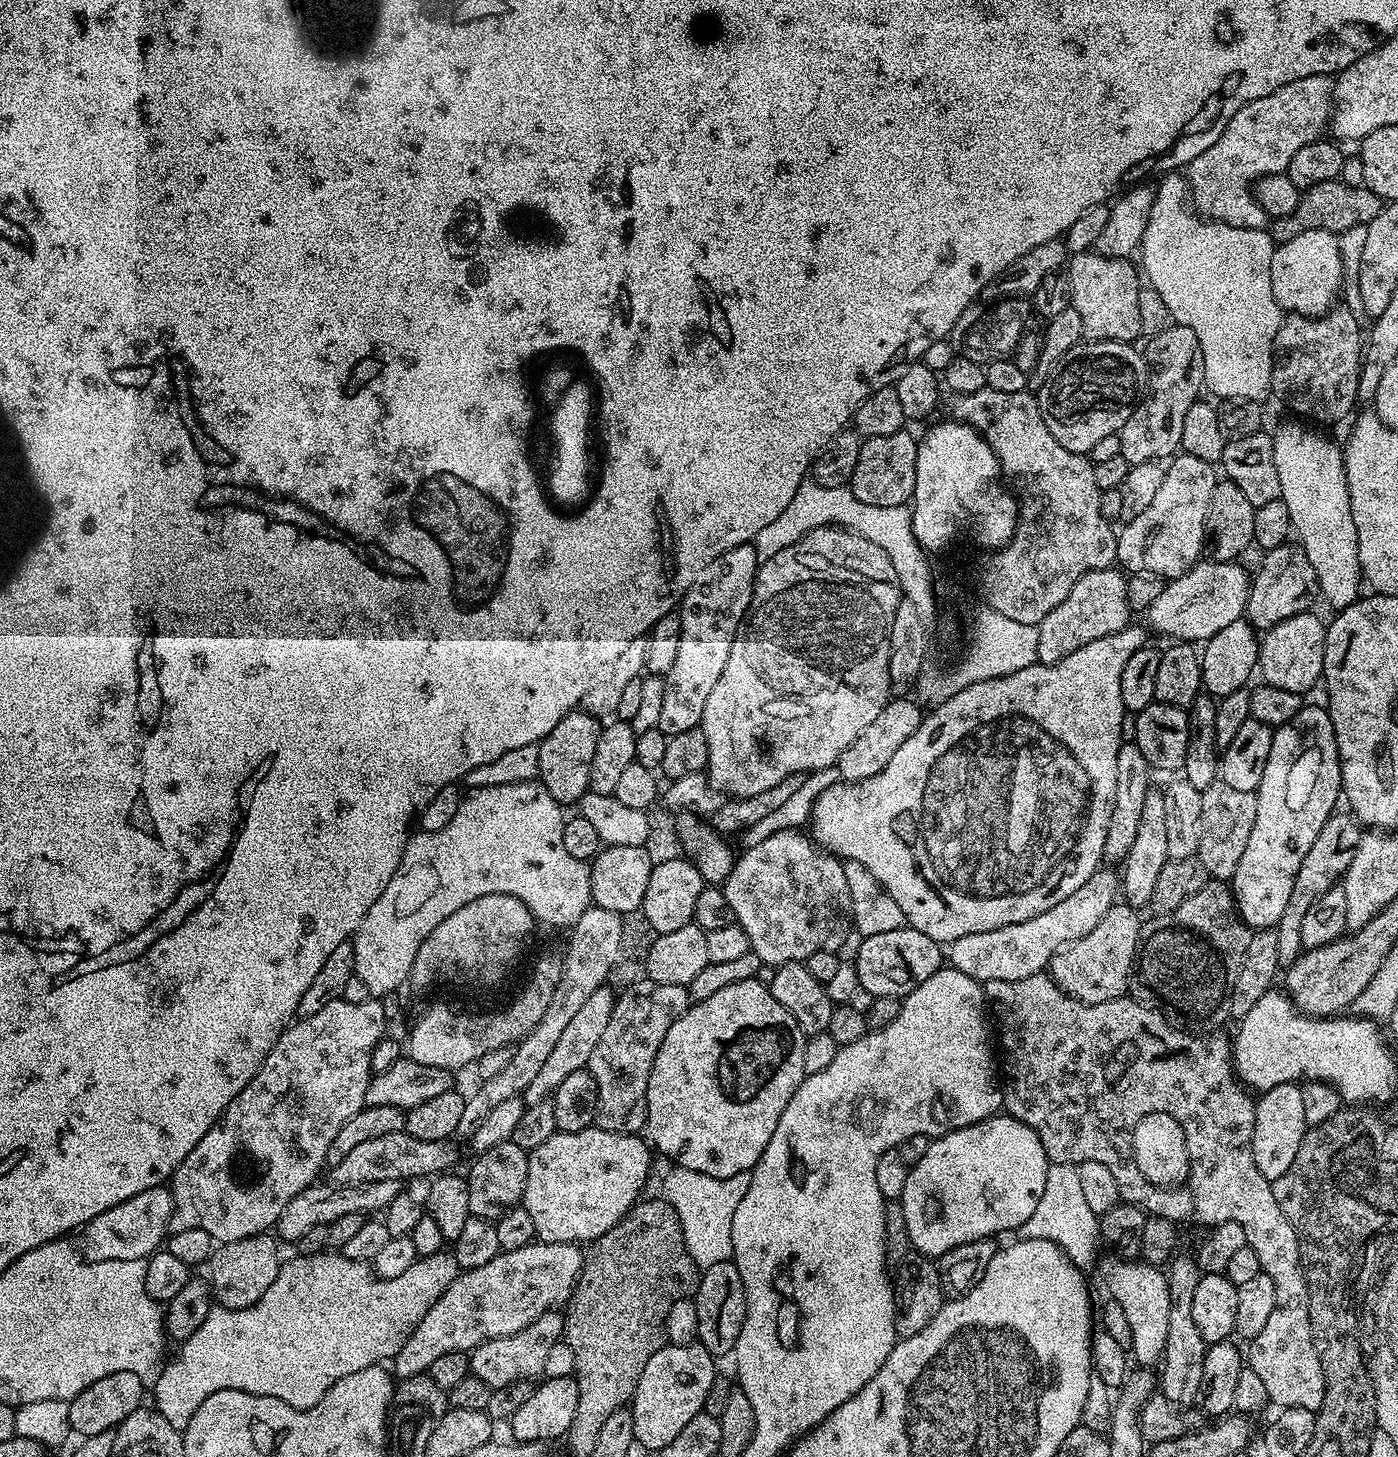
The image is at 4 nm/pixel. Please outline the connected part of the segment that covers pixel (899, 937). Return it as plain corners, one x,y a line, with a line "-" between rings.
911,926
870,934
859,942
860,949
854,957
858,982
872,996
908,996
942,966
942,948
938,941

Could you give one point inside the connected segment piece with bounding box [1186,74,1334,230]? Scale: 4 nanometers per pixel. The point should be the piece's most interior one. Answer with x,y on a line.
1259,141

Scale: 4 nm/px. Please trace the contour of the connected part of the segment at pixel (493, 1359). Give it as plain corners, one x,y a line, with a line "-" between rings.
559,1311
544,1312
530,1326
516,1331
512,1335
490,1339
474,1348
469,1355
471,1375
486,1382
489,1388
499,1390
522,1380
537,1379
543,1375
548,1352
554,1342
563,1337
564,1316

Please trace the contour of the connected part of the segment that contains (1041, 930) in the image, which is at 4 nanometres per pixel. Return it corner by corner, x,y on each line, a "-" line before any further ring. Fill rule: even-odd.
1101,866
1092,875
1085,878
1076,889
1068,893
1066,898
1058,902
1058,906
1050,906
1050,910
1038,914
1038,918
1026,918
1026,922
1018,922
1010,926
1002,926
998,930
982,930
982,934
962,934
962,938
951,941
946,948
946,960
951,967
956,968
962,974
979,980
1021,980
1030,978
1034,974
1044,972
1057,952
1073,944
1078,938
1086,938
1102,918
1106,918
1106,910
1110,910
1118,900
1118,889
1122,880
1116,876
1107,866

